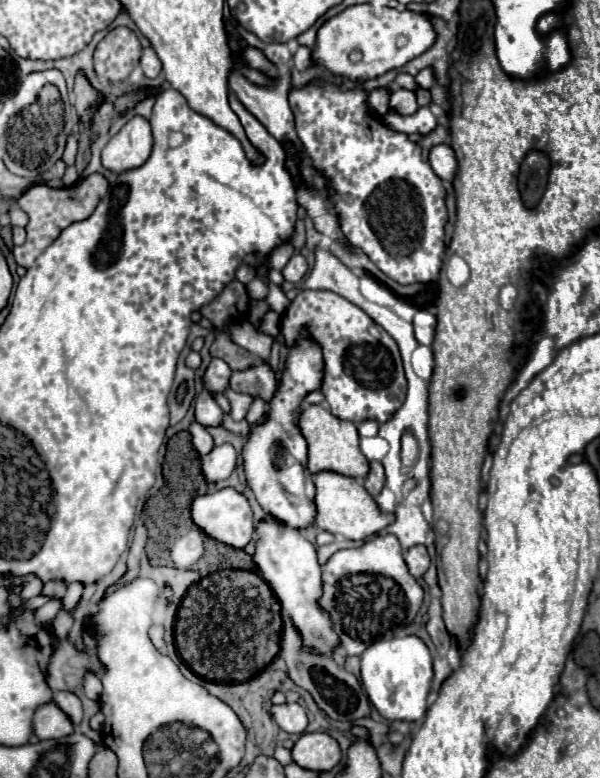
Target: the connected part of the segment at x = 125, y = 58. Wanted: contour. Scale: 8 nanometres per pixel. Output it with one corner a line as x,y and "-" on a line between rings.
112,29
94,51
94,69
98,75
114,81
122,81
138,65
142,45
132,29

